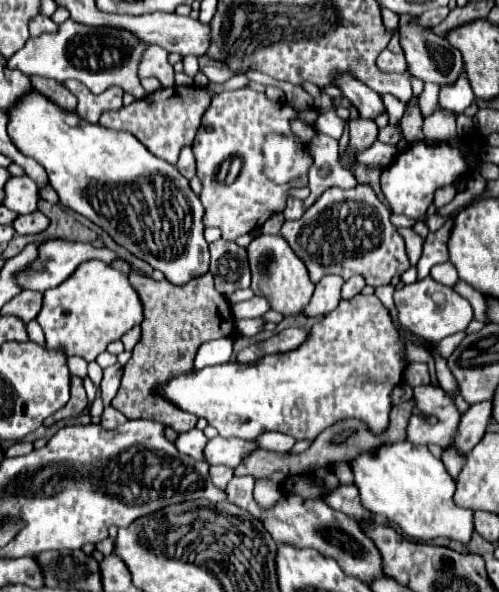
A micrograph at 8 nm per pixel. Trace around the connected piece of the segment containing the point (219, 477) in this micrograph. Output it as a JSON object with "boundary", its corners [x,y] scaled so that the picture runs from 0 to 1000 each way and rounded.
{"boundary":[[[421,787],[421,807],[425,807],[425,818],[441,828],[453,824],[453,818],[465,811],[469,804],[469,794],[457,791],[457,787]]]}

